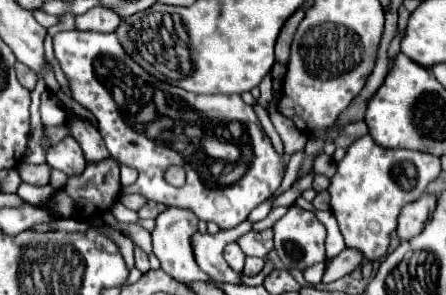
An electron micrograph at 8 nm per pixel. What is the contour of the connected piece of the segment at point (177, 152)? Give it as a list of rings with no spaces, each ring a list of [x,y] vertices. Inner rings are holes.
[[[58,32],[54,36],[54,52],[70,80],[70,92],[74,100],[82,104],[98,122],[98,130],[112,158],[140,172],[138,180],[126,188],[128,194],[142,194],[148,200],[166,206],[186,208],[192,210],[198,220],[216,222],[220,228],[234,228],[244,222],[258,204],[268,200],[280,188],[286,162],[274,150],[270,138],[262,130],[254,108],[244,104],[238,94],[192,94],[178,86],[156,80],[144,68],[140,68],[132,56],[126,54],[122,44],[118,44],[116,32]],[[172,164],[178,164],[186,170],[186,184],[182,188],[174,188],[164,180],[164,170]]]

